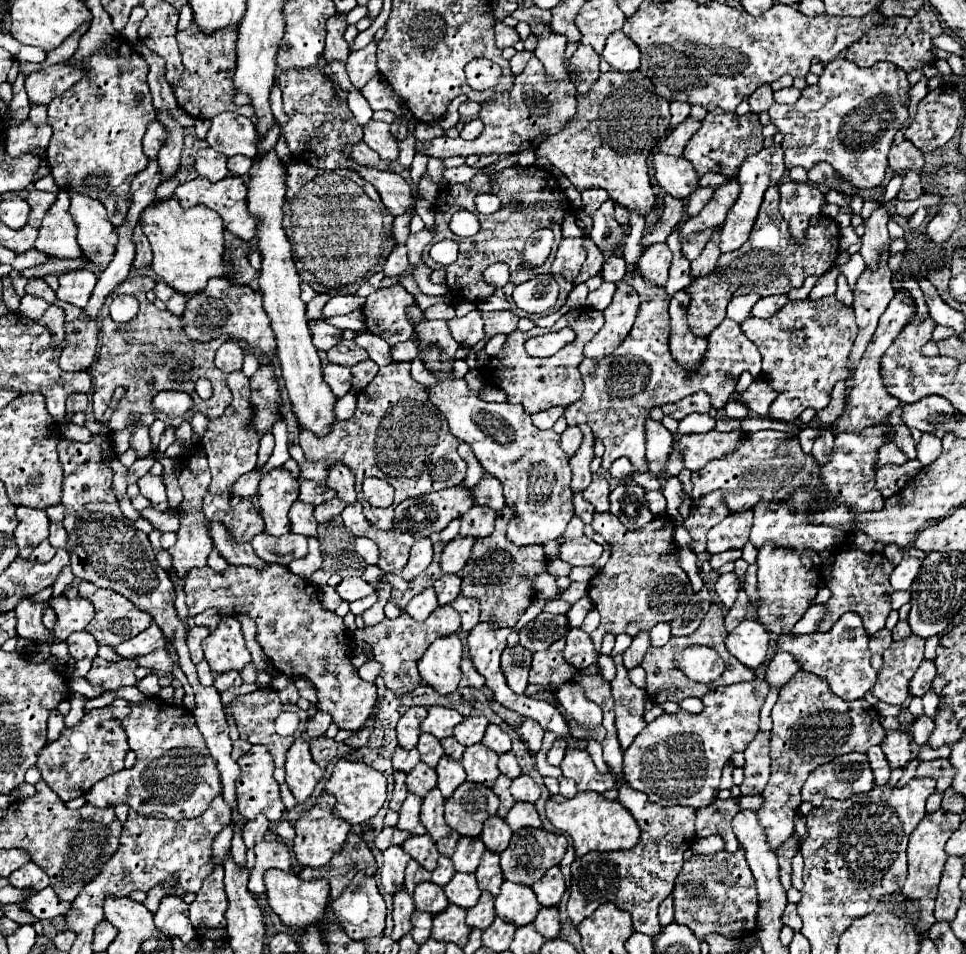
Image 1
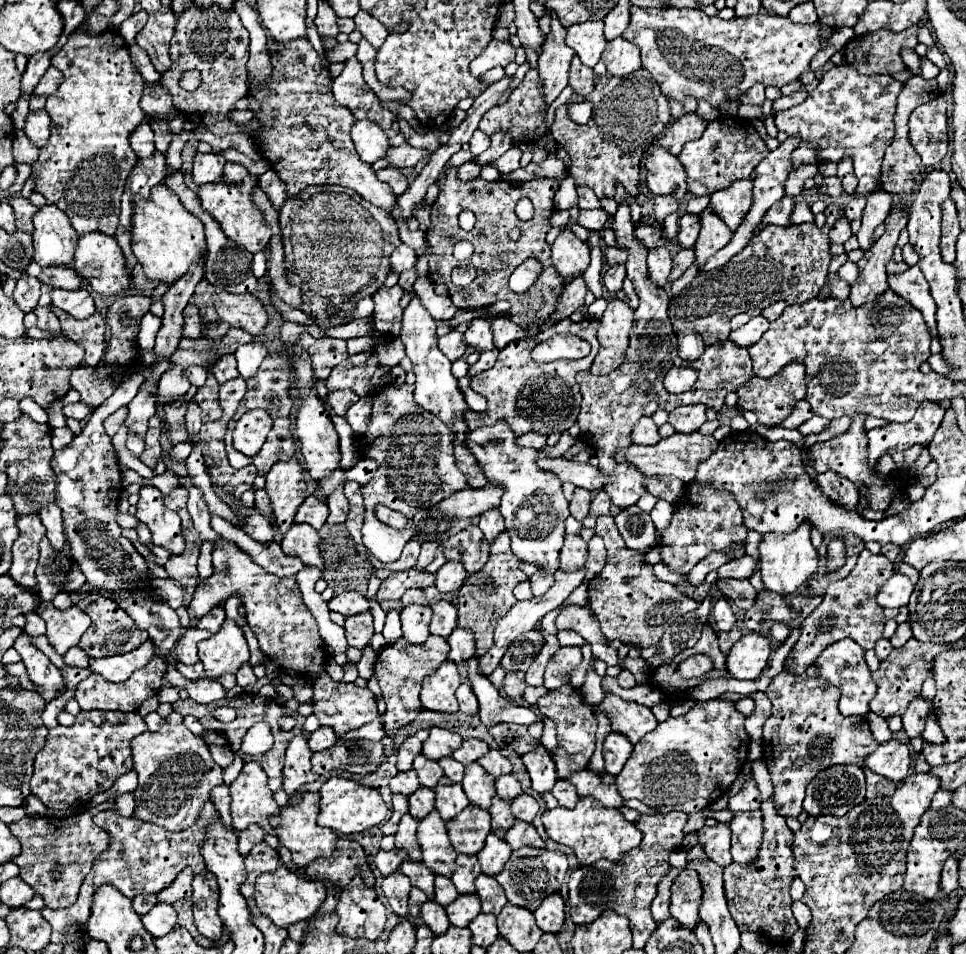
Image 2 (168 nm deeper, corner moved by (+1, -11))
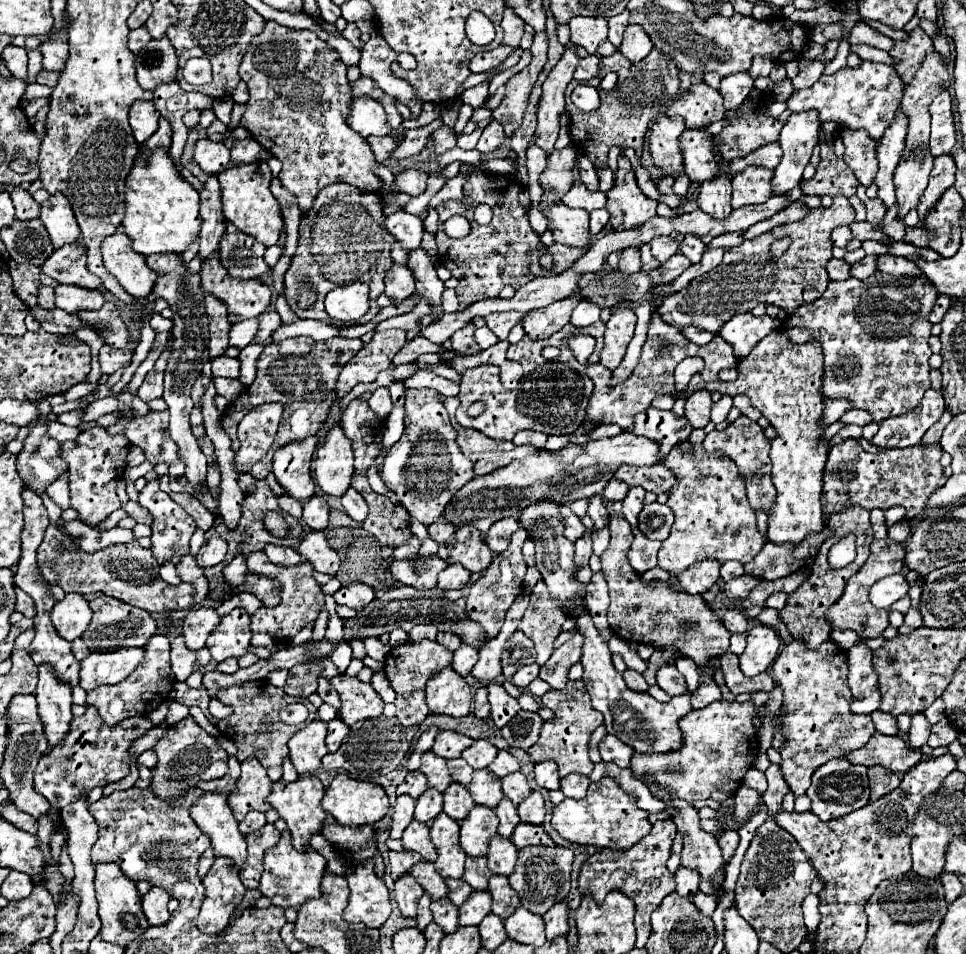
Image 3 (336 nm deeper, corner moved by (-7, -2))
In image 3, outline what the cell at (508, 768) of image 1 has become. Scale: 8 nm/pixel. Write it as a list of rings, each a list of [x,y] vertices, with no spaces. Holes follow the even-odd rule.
[[[516,771],[516,773],[506,775],[506,777],[502,779],[502,791],[504,791],[504,795],[506,795],[514,805],[518,805],[520,801],[524,801],[524,799],[530,795],[532,789],[530,789],[524,773],[522,773],[522,771]]]

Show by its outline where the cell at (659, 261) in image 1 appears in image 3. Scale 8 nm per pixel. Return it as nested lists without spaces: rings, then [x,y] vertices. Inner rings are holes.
[[[656,237],[656,239],[650,241],[650,247],[652,247],[652,255],[660,263],[668,261],[672,255],[678,253],[678,243],[672,237]]]

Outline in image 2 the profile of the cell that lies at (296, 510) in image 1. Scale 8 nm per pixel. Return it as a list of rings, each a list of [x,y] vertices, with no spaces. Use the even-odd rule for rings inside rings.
[[[294,524],[280,542],[280,546],[284,554],[300,558],[304,566],[324,568],[324,560],[320,556],[320,536],[312,526]]]

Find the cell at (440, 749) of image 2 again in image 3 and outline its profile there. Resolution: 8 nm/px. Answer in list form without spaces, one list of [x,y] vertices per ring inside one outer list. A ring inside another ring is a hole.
[[[440,731],[436,735],[436,743],[432,751],[440,757],[452,759],[452,757],[460,757],[460,753],[470,745],[472,745],[472,739],[468,735],[462,735],[456,731]]]

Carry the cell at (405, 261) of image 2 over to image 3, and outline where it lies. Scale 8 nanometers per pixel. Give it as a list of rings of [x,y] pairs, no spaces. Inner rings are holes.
[[[396,211],[388,215],[384,227],[402,243],[406,251],[414,251],[420,247],[424,225],[418,217],[406,213],[406,211]]]

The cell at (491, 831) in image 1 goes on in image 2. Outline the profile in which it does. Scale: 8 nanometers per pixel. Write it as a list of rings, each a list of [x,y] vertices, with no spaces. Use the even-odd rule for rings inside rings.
[[[494,832],[488,834],[484,848],[478,852],[478,860],[482,864],[482,872],[488,874],[488,876],[500,874],[504,864],[510,858],[510,852],[512,850],[510,850],[510,846],[504,840],[500,840]]]

